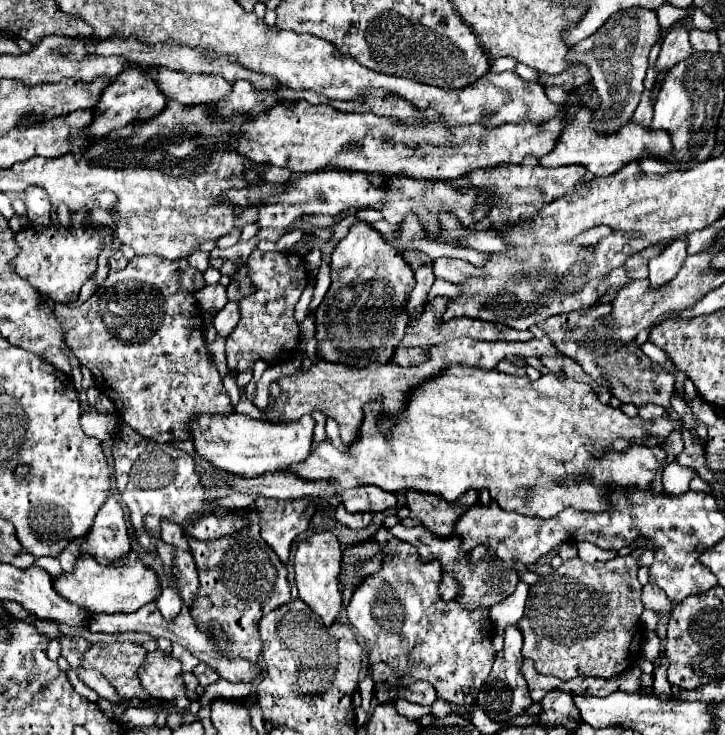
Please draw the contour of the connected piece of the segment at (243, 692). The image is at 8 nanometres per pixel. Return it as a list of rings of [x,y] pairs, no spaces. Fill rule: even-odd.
[[[219,678],[215,683],[206,687],[206,691],[202,695],[203,700],[211,702],[216,698],[241,698],[247,697],[251,692],[251,683],[232,683],[226,679]]]

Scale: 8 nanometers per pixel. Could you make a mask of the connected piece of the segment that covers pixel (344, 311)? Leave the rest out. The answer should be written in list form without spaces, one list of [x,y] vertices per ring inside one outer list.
[[[357,221],[349,233],[337,243],[331,257],[331,287],[317,311],[315,317],[315,339],[317,339],[317,355],[325,361],[337,361],[353,367],[367,367],[371,361],[387,363],[393,355],[393,349],[405,337],[405,327],[409,315],[405,311],[405,303],[409,293],[415,287],[415,273],[403,255],[391,247],[377,229],[373,229],[367,221]]]

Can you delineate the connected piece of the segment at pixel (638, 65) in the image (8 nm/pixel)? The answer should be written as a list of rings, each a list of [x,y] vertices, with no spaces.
[[[631,9],[629,15],[613,15],[607,23],[593,33],[591,37],[579,41],[569,51],[569,63],[585,63],[591,71],[591,81],[601,99],[597,109],[597,123],[601,123],[601,131],[613,131],[613,127],[621,127],[625,119],[631,119],[641,93],[645,91],[645,73],[649,69],[649,51],[657,43],[659,21],[657,13],[649,9]]]

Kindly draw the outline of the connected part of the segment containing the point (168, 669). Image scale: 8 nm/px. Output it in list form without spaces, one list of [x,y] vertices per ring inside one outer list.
[[[153,651],[147,655],[147,667],[141,669],[141,685],[149,691],[151,699],[159,699],[187,711],[191,699],[187,697],[181,675],[183,669],[177,659],[171,659],[171,655],[163,655],[161,651]]]

